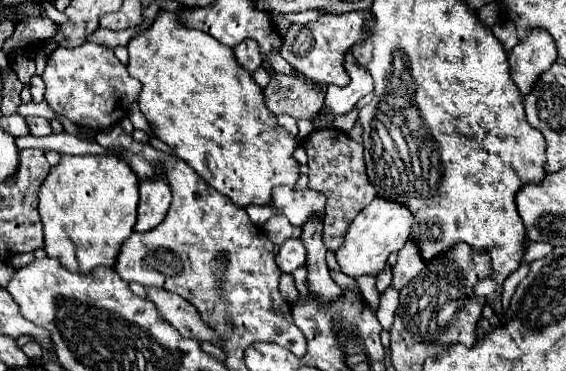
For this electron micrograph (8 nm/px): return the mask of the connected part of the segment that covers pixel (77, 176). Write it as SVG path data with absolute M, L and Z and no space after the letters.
M61 155L61 161L51 167L39 191L39 213L45 231L45 251L57 257L59 263L73 273L91 273L97 265L115 265L121 243L133 233L137 221L139 179L135 171L115 155Z

